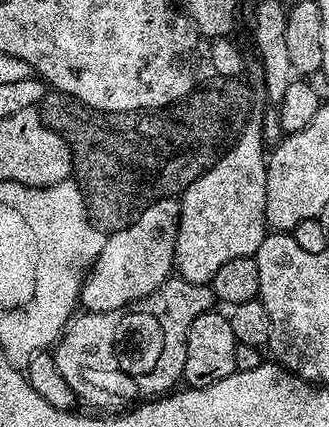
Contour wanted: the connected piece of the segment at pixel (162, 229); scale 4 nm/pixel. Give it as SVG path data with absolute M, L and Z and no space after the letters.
M164 197L147 205L122 231L107 234L98 259L92 262L80 286L79 304L90 313L118 311L162 287L174 273L174 243L179 222L179 200Z

